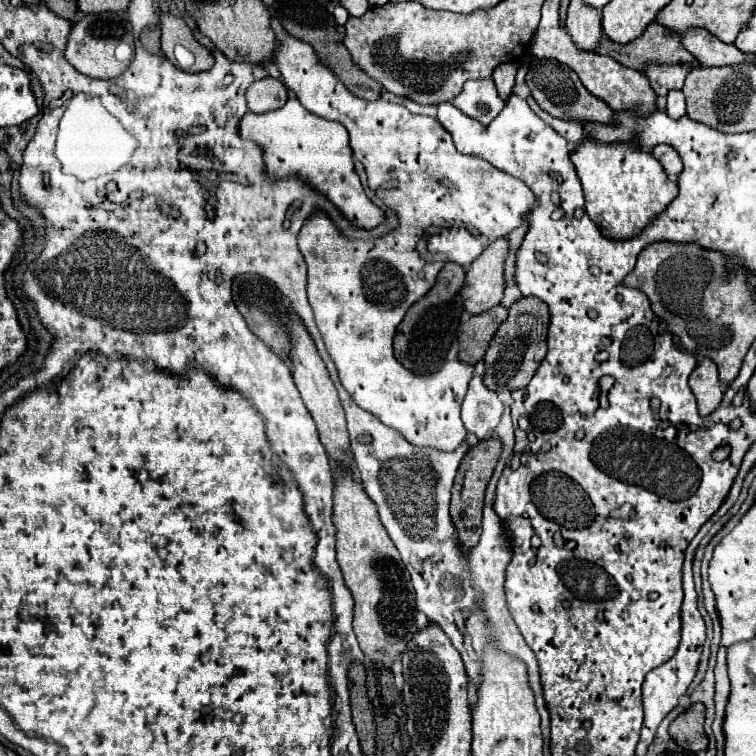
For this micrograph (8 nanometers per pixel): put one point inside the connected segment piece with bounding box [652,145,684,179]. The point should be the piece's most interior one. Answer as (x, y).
(665, 154)

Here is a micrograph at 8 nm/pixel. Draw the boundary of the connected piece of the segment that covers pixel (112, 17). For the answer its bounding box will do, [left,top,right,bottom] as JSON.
[66,13,134,79]

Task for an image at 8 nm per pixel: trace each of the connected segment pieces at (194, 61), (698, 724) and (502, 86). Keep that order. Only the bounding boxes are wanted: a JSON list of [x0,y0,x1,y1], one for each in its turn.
[[160,13,214,73],[668,703,708,751],[492,63,518,99]]

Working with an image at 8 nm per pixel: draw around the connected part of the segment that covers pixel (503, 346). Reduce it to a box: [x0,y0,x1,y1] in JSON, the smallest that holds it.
[484,297,550,391]

